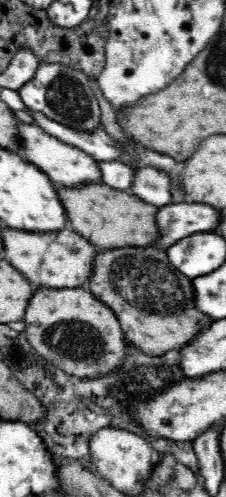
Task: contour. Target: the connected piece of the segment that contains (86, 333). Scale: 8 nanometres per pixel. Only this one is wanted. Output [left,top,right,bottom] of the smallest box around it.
[24,288,127,379]

